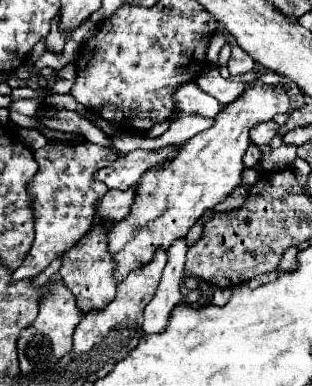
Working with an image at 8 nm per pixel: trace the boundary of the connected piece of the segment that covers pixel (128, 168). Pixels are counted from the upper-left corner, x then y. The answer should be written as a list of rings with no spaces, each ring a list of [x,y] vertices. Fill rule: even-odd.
[[[165,146],[157,152],[151,150],[135,150],[125,156],[119,156],[115,162],[111,162],[107,168],[101,168],[95,174],[95,180],[103,182],[109,190],[129,190],[139,182],[139,178],[155,168],[163,166],[163,162],[175,158],[177,150],[173,146]]]

